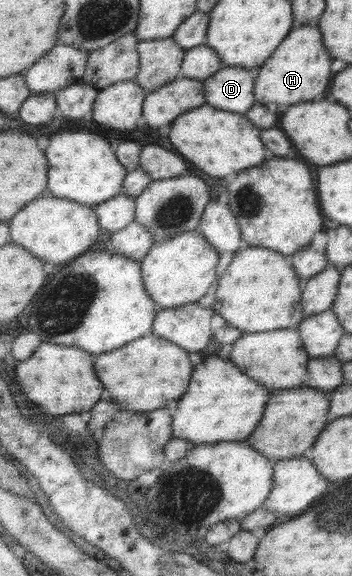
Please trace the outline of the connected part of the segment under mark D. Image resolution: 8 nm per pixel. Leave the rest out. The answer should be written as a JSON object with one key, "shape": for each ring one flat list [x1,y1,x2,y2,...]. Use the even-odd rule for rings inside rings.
{"shape":[[222,66,203,81,206,104,238,115,246,113,254,104,255,71,243,67]]}

